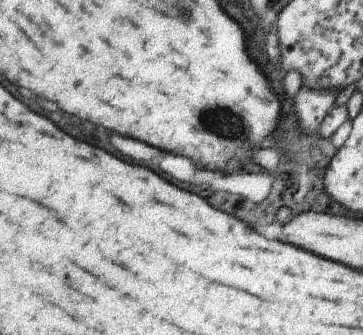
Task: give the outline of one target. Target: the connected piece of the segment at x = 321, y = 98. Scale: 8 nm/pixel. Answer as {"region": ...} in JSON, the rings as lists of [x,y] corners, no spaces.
{"region":[[[302,84],[294,98],[294,114],[302,134],[315,134],[330,108],[336,105],[336,99],[342,90],[334,88],[338,86],[324,86],[320,87],[320,90],[312,90]]]}

